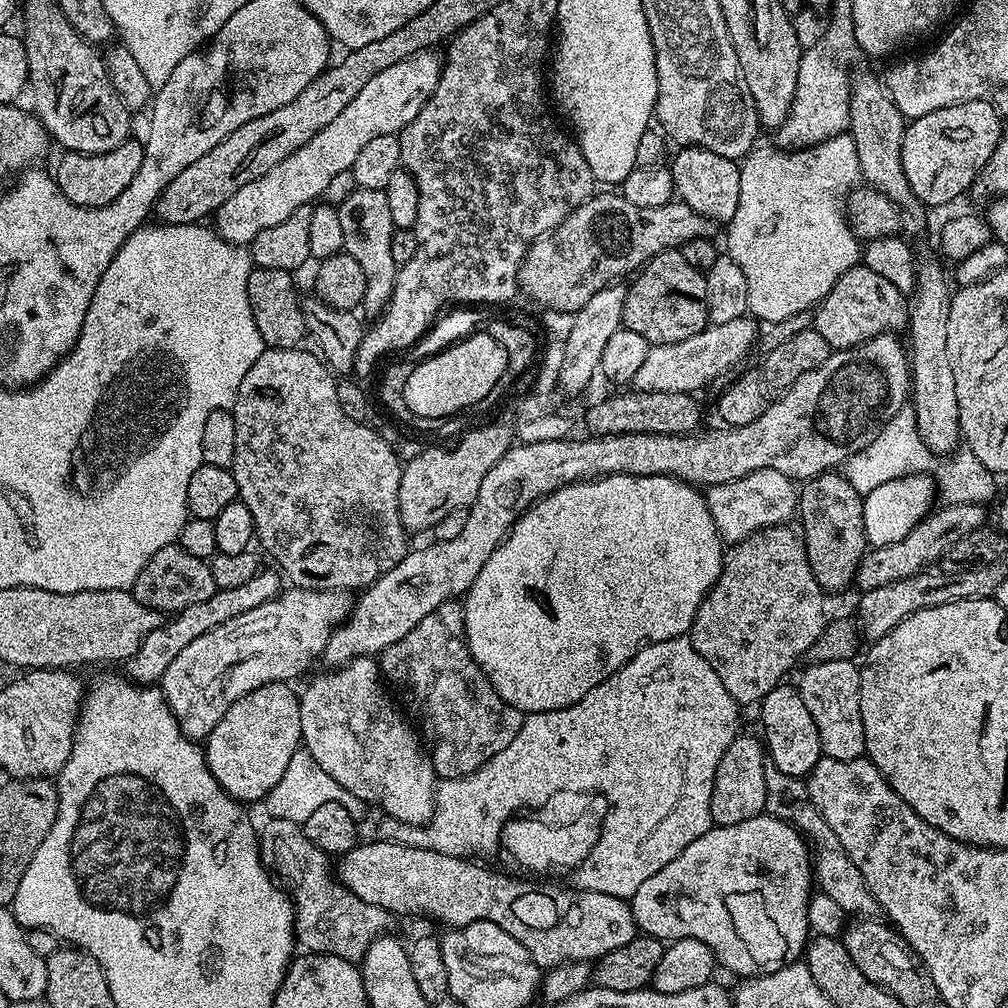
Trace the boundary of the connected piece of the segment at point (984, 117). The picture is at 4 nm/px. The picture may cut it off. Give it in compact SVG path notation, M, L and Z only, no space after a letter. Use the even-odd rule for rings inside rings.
M988 98L946 106L942 110L934 110L934 114L911 121L905 127L902 138L902 170L906 174L906 182L910 182L910 190L920 199L920 203L925 206L948 204L958 199L967 188L969 191L986 166L990 154L994 154L994 146L998 146L1002 131L1000 124L1002 117L996 113L996 107Z

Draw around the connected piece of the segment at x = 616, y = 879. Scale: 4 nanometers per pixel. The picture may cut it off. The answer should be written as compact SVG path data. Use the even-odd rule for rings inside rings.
M687 635L647 644L645 648L638 650L638 654L634 654L634 658L630 658L630 662L626 662L626 666L594 686L594 690L590 690L586 698L562 710L527 713L524 725L520 727L518 734L514 734L514 742L510 742L510 746L506 746L502 754L496 754L489 764L483 764L469 776L440 780L436 786L436 805L426 824L404 824L401 820L384 818L381 819L379 839L393 840L395 844L405 844L408 848L425 848L461 858L467 857L467 852L492 852L496 847L501 847L504 829L509 821L529 806L536 806L539 800L544 800L544 796L548 796L552 788L591 786L596 784L596 774L602 774L604 780L600 782L604 784L600 786L604 792L608 792L609 799L620 804L620 822L607 820L607 829L598 834L596 845L571 876L576 883L573 885L579 891L610 894L619 900L628 900L638 890L638 886L646 882L646 878L654 878L654 874L658 874L662 866L674 862L674 858L678 858L678 854L682 854L686 846L694 842L694 838L702 838L702 834L713 827L710 798L714 790L714 774L718 770L718 762L722 762L722 754L726 754L730 742L736 740L740 712L741 705L736 703L730 690L722 686L722 678L718 678L714 666L710 666L710 662L706 662L706 658L698 654ZM636 712L650 712L650 732L654 732L650 736L654 736L654 744L658 744L660 750L658 774L650 778L638 778L640 774L634 768L638 756L632 754L630 744L626 752L620 746L618 756L622 756L622 766L614 766L614 760L610 760L610 756L606 754L606 748L616 748L618 744L622 744L622 740L626 742L626 730L634 726L630 714ZM606 762L612 762L612 772L608 770ZM608 774L616 774L612 776L612 784L606 784Z

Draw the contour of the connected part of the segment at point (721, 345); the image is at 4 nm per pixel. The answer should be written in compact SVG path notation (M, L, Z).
M743 314L722 325L709 323L694 338L686 338L677 344L653 344L646 354L646 362L638 366L634 377L637 392L666 391L698 393L699 388L707 386L711 380L728 372L758 340L758 324L751 315Z

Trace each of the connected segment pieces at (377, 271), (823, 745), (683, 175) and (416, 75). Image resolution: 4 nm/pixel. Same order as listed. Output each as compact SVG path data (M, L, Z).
M356 187L340 205L337 205L339 222L343 232L344 251L354 258L366 275L366 291L363 294L361 311L371 318L379 317L393 294L398 266L392 258L391 242L395 228L383 189L370 190Z
M852 660L809 663L800 676L798 687L814 726L818 726L821 753L835 760L859 760L865 755L862 710L860 709L860 674Z
M684 146L679 151L670 160L675 195L683 204L690 206L690 210L698 210L698 214L715 220L717 225L727 225L738 207L740 164L705 148Z
M432 50L417 52L408 60L386 66L382 74L374 74L374 78L370 78L344 110L335 113L329 124L322 125L320 129L317 127L311 133L306 146L298 146L298 150L282 158L274 170L266 170L261 180L234 190L234 194L230 194L230 198L226 198L214 213L214 231L220 239L228 244L251 245L262 230L270 230L270 226L286 222L294 210L319 201L333 177L352 169L354 158L358 158L366 142L379 136L396 136L407 124L414 122L414 118L418 118L418 110L426 106L430 94L438 86L442 60L436 54Z

